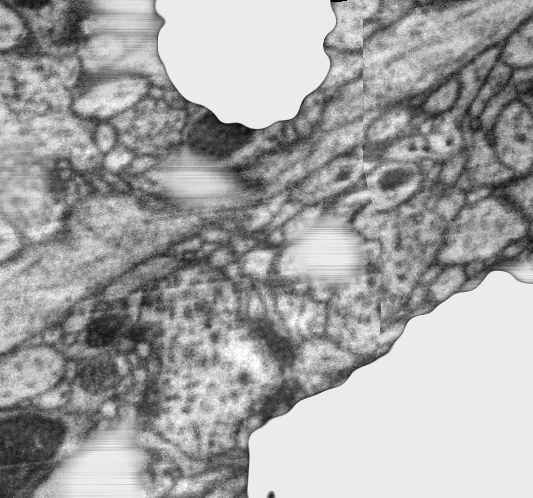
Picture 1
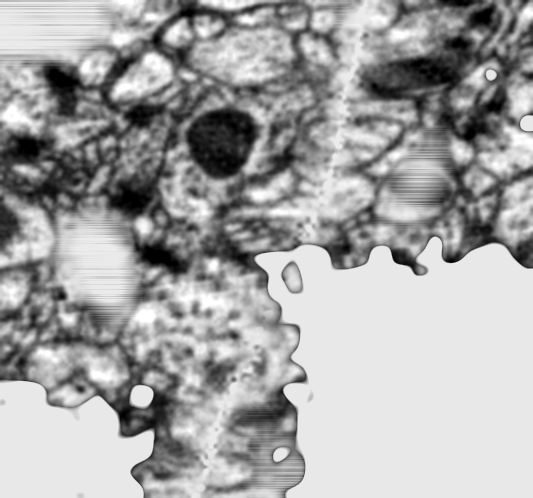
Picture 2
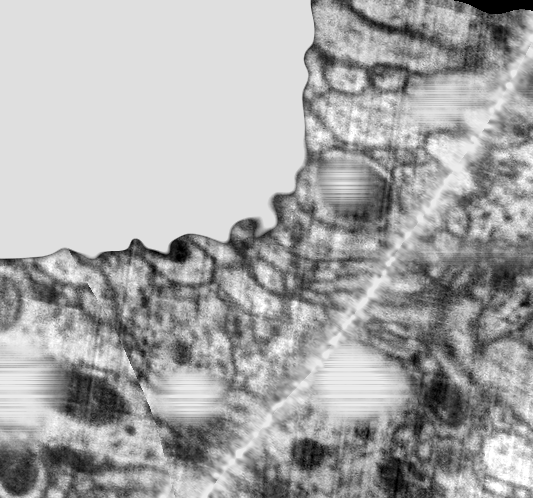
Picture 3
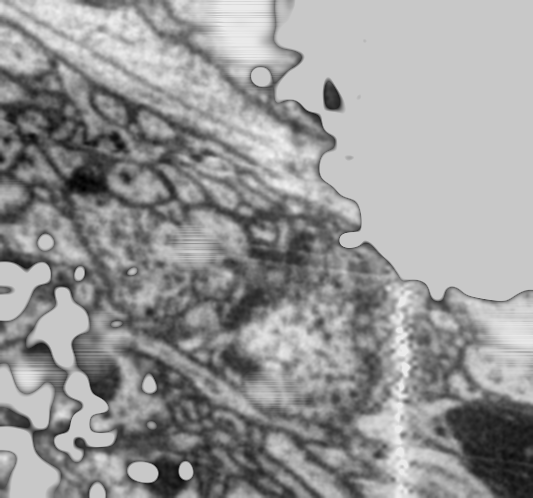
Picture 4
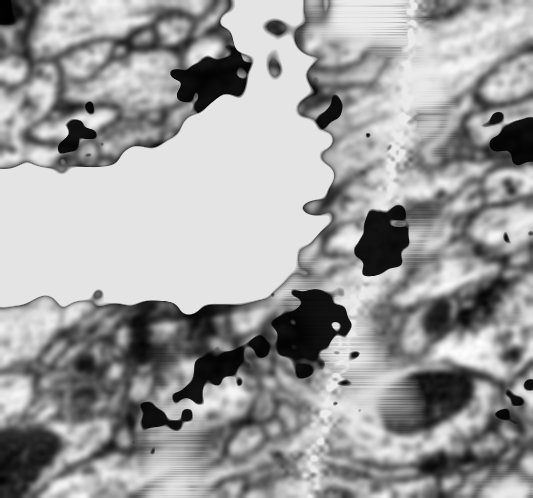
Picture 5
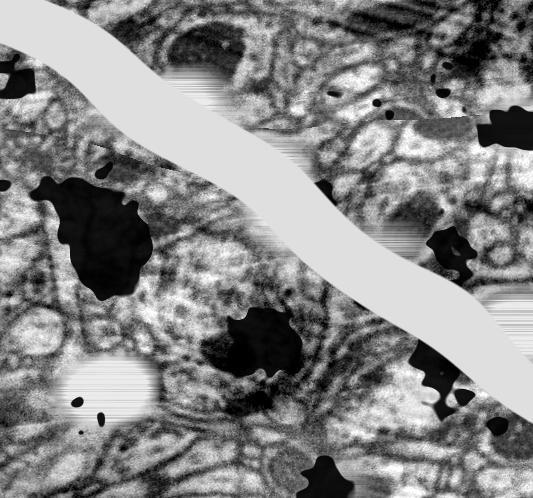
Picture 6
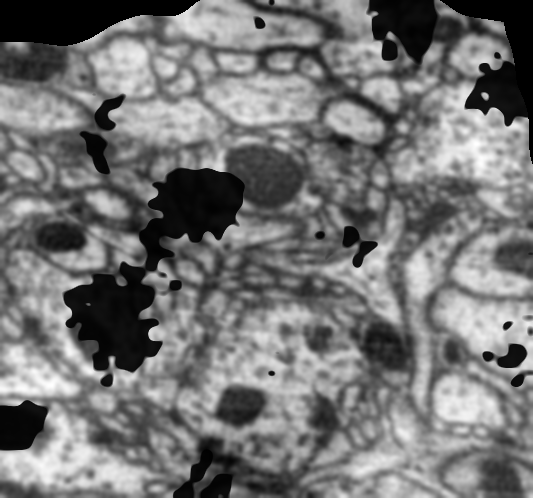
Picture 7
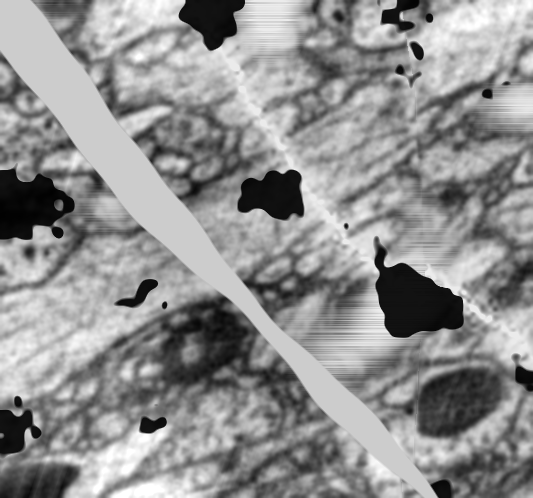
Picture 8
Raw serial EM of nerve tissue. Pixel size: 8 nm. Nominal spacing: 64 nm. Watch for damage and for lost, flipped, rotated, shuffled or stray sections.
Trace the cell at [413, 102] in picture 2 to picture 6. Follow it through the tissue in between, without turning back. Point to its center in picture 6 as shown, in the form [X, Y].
[307, 87]

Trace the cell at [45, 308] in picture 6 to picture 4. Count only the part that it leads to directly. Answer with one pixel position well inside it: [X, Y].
[512, 375]

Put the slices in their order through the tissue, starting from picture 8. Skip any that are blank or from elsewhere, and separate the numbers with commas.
8, 5, 4, 1, 3, 7, 6, 2

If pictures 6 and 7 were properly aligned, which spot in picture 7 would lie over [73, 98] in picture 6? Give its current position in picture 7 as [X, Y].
[360, 163]

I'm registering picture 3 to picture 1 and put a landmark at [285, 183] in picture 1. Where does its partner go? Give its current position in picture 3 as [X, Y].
[289, 234]

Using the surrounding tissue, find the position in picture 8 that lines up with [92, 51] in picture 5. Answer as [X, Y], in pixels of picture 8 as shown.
[155, 44]

